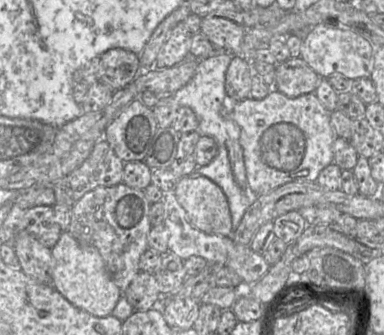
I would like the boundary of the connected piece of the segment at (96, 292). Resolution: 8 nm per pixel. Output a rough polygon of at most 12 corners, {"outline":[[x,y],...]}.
{"outline":[[63,232],[51,248],[51,285],[96,317],[123,292],[97,248]]}

